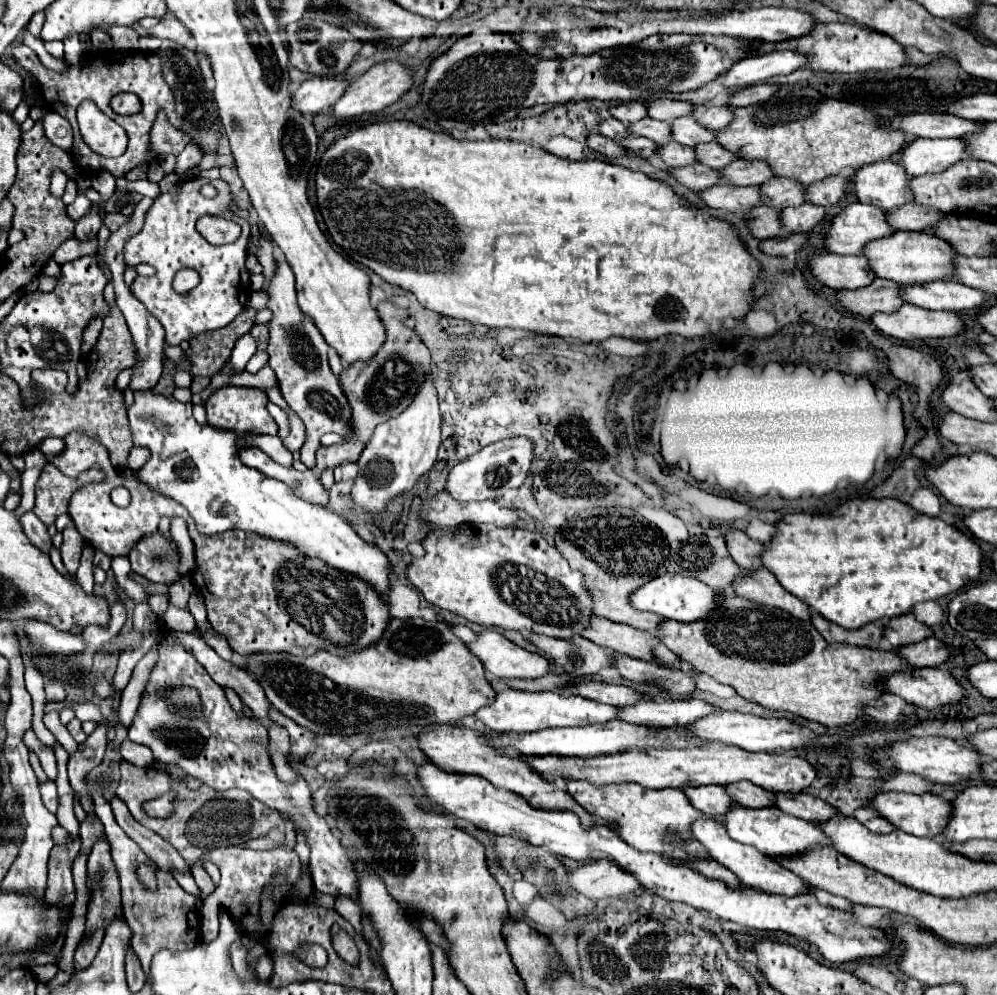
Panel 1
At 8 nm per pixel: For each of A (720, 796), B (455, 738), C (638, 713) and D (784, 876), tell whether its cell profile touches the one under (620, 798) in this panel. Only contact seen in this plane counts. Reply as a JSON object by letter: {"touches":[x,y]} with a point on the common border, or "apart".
{"A":{"touches":[699,809]},"B":{"touches":[577,803]},"C":"apart","D":{"touches":[708,850]}}

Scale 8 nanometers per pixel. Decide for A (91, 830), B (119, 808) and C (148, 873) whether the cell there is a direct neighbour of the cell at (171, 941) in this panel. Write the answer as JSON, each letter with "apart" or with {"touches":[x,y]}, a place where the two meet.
{"A":{"touches":[102,824]},"B":{"touches":[126,833]},"C":{"touches":[142,880]}}

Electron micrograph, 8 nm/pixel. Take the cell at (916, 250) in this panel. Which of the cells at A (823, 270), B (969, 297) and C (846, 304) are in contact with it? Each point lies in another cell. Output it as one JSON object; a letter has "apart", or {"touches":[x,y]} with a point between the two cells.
{"A":{"touches":[868,266]},"B":{"touches":[925,281]},"C":{"touches":[888,279]}}

